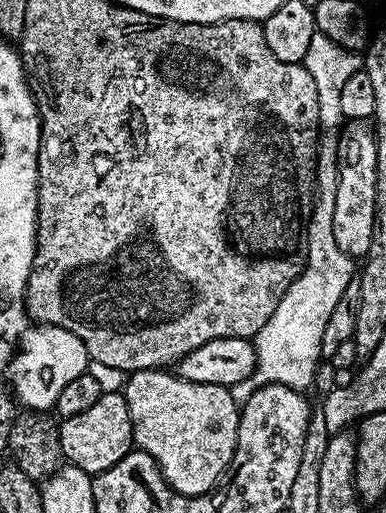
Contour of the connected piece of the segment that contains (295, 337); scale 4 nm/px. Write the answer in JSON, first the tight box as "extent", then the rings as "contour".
{"extent":[230,32,361,404],"contour":[[[316,32],[313,36],[313,40],[309,40],[309,52],[302,60],[302,65],[306,66],[309,76],[313,76],[313,84],[317,84],[317,104],[319,105],[319,124],[322,127],[319,136],[319,153],[317,155],[317,161],[315,164],[315,196],[313,199],[313,205],[311,207],[311,222],[307,226],[307,263],[305,268],[301,272],[301,276],[297,276],[293,280],[293,284],[289,284],[289,288],[285,292],[285,296],[281,296],[281,304],[277,304],[277,308],[273,310],[273,316],[269,316],[269,320],[265,320],[265,328],[261,328],[256,332],[254,336],[255,344],[255,370],[245,380],[241,380],[236,386],[230,387],[230,391],[235,401],[242,404],[245,400],[249,400],[249,396],[253,396],[253,392],[257,392],[257,388],[267,386],[270,382],[276,382],[282,386],[291,386],[294,390],[303,392],[308,388],[307,385],[315,378],[315,369],[319,366],[321,361],[321,340],[325,336],[325,324],[329,320],[329,315],[332,314],[333,308],[337,308],[337,300],[341,300],[341,292],[345,292],[345,288],[349,288],[349,284],[356,277],[357,266],[353,261],[350,254],[341,252],[341,248],[337,246],[337,239],[333,236],[333,204],[337,200],[337,180],[339,179],[339,136],[341,133],[340,127],[344,125],[345,119],[341,112],[341,88],[345,88],[345,80],[349,80],[349,76],[353,76],[359,69],[361,69],[361,58],[354,50],[346,50],[341,48],[337,44],[333,44],[333,40],[329,40],[329,36]]]}

